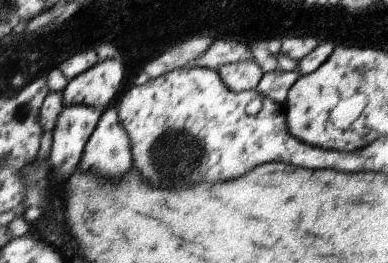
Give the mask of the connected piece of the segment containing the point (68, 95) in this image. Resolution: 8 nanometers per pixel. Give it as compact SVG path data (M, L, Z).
M117 59L97 62L91 69L68 81L63 92L63 105L85 105L104 109L121 93L125 67Z

